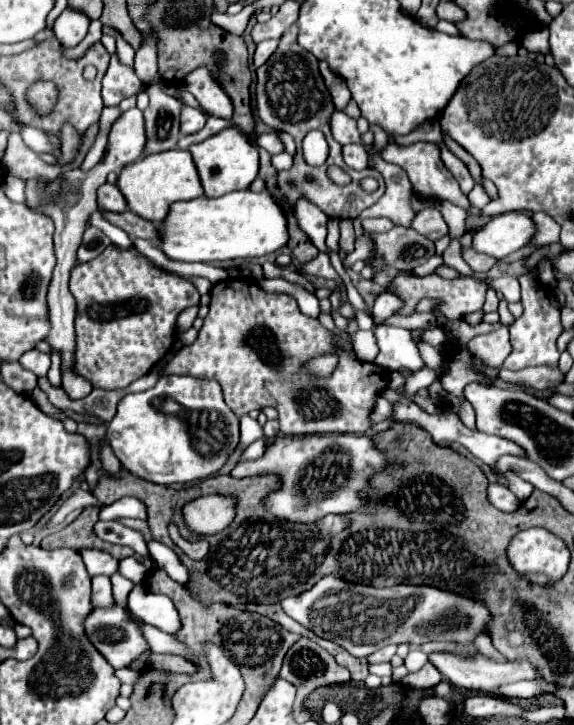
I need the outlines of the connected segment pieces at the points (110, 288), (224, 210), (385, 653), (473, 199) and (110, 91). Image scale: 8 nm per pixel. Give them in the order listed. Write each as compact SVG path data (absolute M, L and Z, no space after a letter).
M110 244L98 258L86 264L76 264L70 276L70 290L76 298L76 350L72 372L86 378L94 388L116 390L124 388L150 368L172 348L176 316L200 302L198 290L184 278L156 268L150 260L132 250L120 250Z
M240 190L232 194L224 194L220 198L194 198L188 202L174 202L166 214L166 218L160 222L160 248L170 260L180 262L224 262L224 260L238 260L238 258L254 258L264 256L270 252L276 252L286 246L288 242L288 230L286 230L286 218L282 208L270 198L270 192L250 192Z
M385 646L384 648L374 652L374 654L368 658L368 662L370 662L370 664L390 662L391 658L396 654L396 652L396 646Z
M474 186L474 190L472 190L468 194L468 199L471 203L471 206L475 207L476 210L482 210L488 202L490 202L490 198L488 198L488 194L484 192L484 188L482 186Z
M114 54L110 60L110 66L108 66L108 72L102 80L104 106L118 106L124 98L146 92L146 88L148 86L140 84L140 78L136 78L134 70L120 64L116 54Z

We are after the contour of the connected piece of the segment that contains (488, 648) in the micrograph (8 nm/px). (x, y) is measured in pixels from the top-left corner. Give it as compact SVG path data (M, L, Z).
M480 634L474 640L474 649L478 649L487 657L496 660L497 662L507 662L507 659L492 645L490 636Z

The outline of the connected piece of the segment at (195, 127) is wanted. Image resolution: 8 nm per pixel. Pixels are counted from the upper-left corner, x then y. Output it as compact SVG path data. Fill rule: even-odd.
M186 106L186 108L182 110L180 122L182 122L180 134L194 134L194 132L198 132L198 130L204 128L206 116L204 116L200 110L196 110L196 108L192 108L192 106Z

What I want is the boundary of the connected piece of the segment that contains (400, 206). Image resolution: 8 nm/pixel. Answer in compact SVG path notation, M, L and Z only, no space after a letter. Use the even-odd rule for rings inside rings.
M380 152L372 154L372 168L378 170L384 180L386 180L386 194L368 210L364 210L358 220L364 218L376 218L376 216L386 216L394 224L400 226L410 226L414 212L410 208L410 196L412 196L412 184L404 170L400 166L392 166L380 158Z

